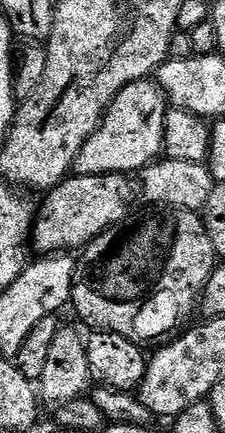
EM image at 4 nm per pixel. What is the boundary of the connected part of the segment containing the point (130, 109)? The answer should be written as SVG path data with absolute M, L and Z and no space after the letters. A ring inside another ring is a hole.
M140 79L113 97L100 121L100 126L86 140L77 155L78 176L111 175L140 172L162 154L165 145L165 113L167 99L160 86L149 79Z

